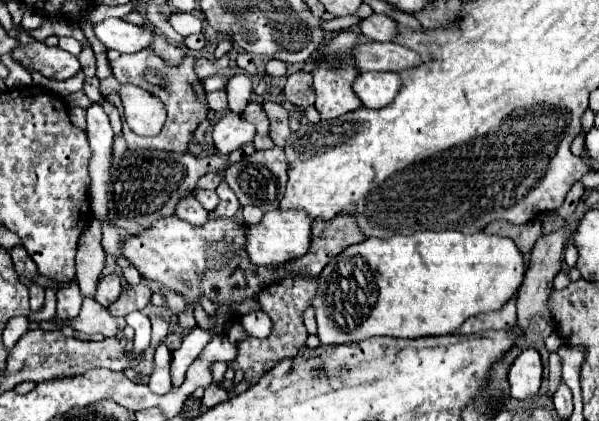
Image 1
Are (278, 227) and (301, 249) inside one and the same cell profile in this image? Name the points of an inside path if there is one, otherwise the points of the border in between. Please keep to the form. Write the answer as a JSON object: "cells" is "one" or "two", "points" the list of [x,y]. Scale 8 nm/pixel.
{"cells":"one","points":[[289,237]]}

